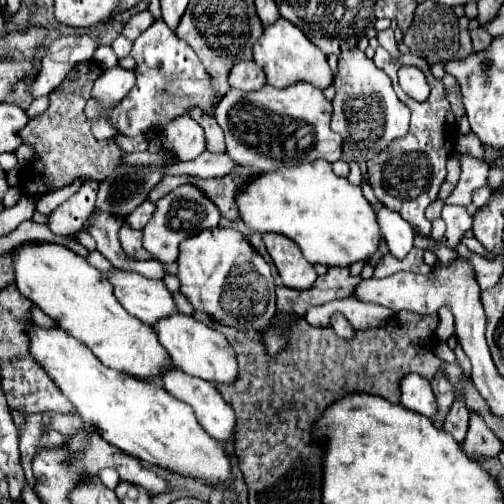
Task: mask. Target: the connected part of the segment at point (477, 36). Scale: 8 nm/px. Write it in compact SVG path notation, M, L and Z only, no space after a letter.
M482 29L472 31L472 43L474 43L474 51L480 51L480 49L488 47L490 39L492 39L492 37L490 37L486 31L482 31Z

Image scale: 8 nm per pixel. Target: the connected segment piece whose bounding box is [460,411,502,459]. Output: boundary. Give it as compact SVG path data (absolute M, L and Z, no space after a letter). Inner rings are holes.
M470 411L470 427L468 427L466 439L460 447L470 459L496 457L502 451L500 439L488 429L488 425L482 421L482 417L478 417L478 413L474 413L474 411Z

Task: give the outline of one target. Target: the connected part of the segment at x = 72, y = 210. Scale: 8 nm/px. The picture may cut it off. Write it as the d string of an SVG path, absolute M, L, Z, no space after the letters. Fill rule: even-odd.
M86 181L86 185L82 185L82 189L74 197L70 197L62 205L58 205L46 217L48 229L56 235L74 235L74 233L78 233L84 227L90 213L94 211L96 191L98 191L98 183L96 181Z

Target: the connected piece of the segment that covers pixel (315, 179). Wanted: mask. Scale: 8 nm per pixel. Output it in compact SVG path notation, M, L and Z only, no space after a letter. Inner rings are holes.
M322 159L252 177L238 189L236 205L248 229L272 231L292 239L310 263L352 265L368 259L380 243L376 211L364 199L362 189L338 177L332 165Z

